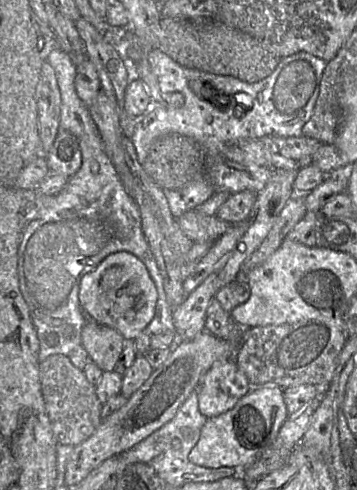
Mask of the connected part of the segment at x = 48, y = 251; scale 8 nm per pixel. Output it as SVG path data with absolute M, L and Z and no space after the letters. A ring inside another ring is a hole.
M61 49L52 50L47 58L55 71L60 94L60 127L70 131L78 140L82 162L79 169L68 179L64 187L53 195L53 200L41 211L40 215L30 221L23 229L18 249L18 276L21 294L29 308L32 323L40 342L39 364L51 355L70 354L82 344L82 328L89 320L79 302L79 290L82 277L94 271L100 262L115 252L128 252L137 257L146 267L157 290L157 302L154 317L146 327L150 335L175 333L170 307L163 288L163 279L143 234L141 215L135 200L128 193L118 173L105 152L103 140L94 122L89 106L78 96L75 88L76 65L68 53Z

